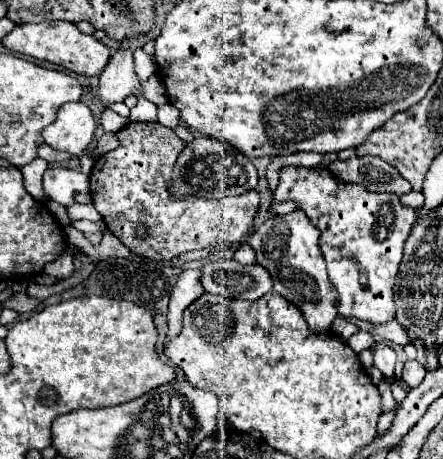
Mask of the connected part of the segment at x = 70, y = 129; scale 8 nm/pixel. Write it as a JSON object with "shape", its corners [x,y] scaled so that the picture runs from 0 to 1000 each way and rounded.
{"shape":[[[190,222],[144,227],[131,240],[131,257],[108,275],[95,296],[108,318],[135,331],[158,331],[185,340],[208,309],[217,283],[217,261]]]}

